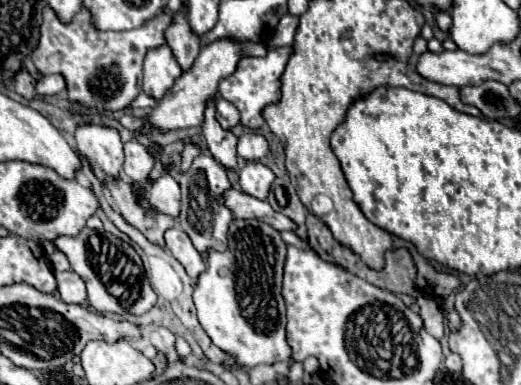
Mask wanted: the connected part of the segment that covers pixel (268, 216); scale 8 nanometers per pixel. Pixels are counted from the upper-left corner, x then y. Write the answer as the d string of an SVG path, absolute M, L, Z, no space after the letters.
M232 187L228 191L224 191L224 205L232 211L234 219L256 219L256 221L268 223L270 227L274 227L278 231L296 229L296 225L288 217L272 211L272 207L266 201L252 199L250 195L244 195L242 191L236 191Z

